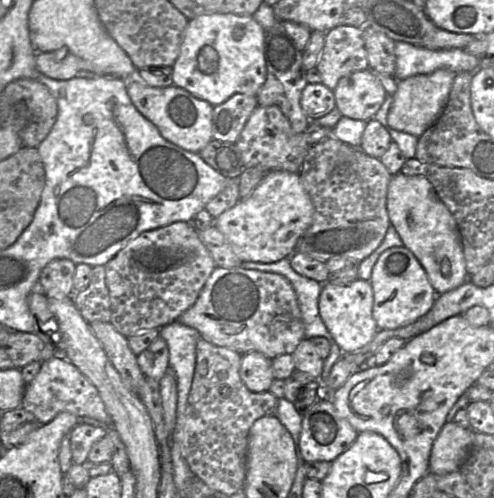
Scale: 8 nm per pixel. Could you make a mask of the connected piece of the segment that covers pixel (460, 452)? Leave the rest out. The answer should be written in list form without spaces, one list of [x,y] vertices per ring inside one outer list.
[[[453,421],[445,422],[430,453],[430,473],[443,476],[457,470],[469,454],[475,432]]]

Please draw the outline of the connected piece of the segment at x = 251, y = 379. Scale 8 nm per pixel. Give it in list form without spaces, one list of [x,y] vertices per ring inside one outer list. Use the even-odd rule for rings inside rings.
[[[257,352],[242,355],[239,373],[245,386],[255,393],[269,391],[274,380],[272,360]]]

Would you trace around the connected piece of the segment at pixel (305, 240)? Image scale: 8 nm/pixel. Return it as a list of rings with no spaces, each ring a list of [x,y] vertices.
[[[331,136],[310,147],[299,175],[311,198],[314,213],[310,226],[296,245],[296,252],[325,263],[337,258],[361,262],[380,246],[390,226],[387,192],[392,178],[380,159]]]

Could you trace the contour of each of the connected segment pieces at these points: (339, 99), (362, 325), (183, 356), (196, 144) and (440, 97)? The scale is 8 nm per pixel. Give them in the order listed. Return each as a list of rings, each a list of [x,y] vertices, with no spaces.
[[[371,69],[342,77],[333,90],[335,106],[342,116],[368,121],[380,109],[387,95]]]
[[[357,279],[347,285],[324,283],[319,296],[319,313],[334,341],[344,354],[370,343],[379,328],[373,318],[374,294],[370,281]]]
[[[179,321],[172,322],[160,330],[160,336],[166,341],[169,351],[169,370],[177,382],[177,416],[183,414],[194,376],[196,363],[196,345],[199,332]]]
[[[137,78],[127,80],[128,95],[136,109],[160,131],[169,142],[187,151],[199,153],[212,139],[213,107],[174,84],[151,87]]]
[[[443,68],[431,74],[414,75],[397,81],[397,90],[392,95],[393,103],[388,113],[388,124],[395,130],[421,136],[443,112],[455,76],[456,73]]]

